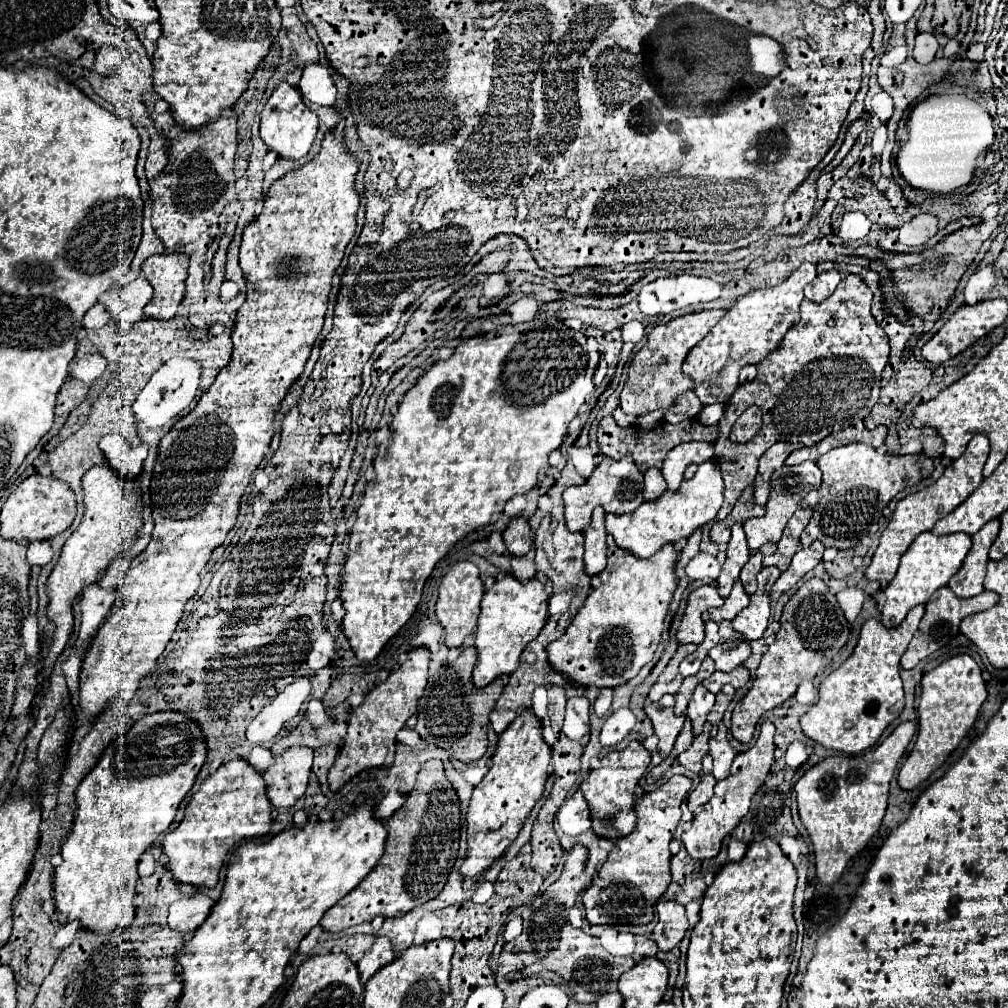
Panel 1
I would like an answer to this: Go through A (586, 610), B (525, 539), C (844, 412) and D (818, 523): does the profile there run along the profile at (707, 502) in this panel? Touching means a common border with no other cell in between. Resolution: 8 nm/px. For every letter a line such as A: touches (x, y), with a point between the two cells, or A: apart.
A: touches (634, 554)
B: apart
C: touches (723, 486)
D: apart

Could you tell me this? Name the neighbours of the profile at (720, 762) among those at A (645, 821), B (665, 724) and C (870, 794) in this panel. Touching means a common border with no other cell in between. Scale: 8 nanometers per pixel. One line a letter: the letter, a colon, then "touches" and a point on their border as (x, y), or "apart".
A: apart
B: apart
C: apart

